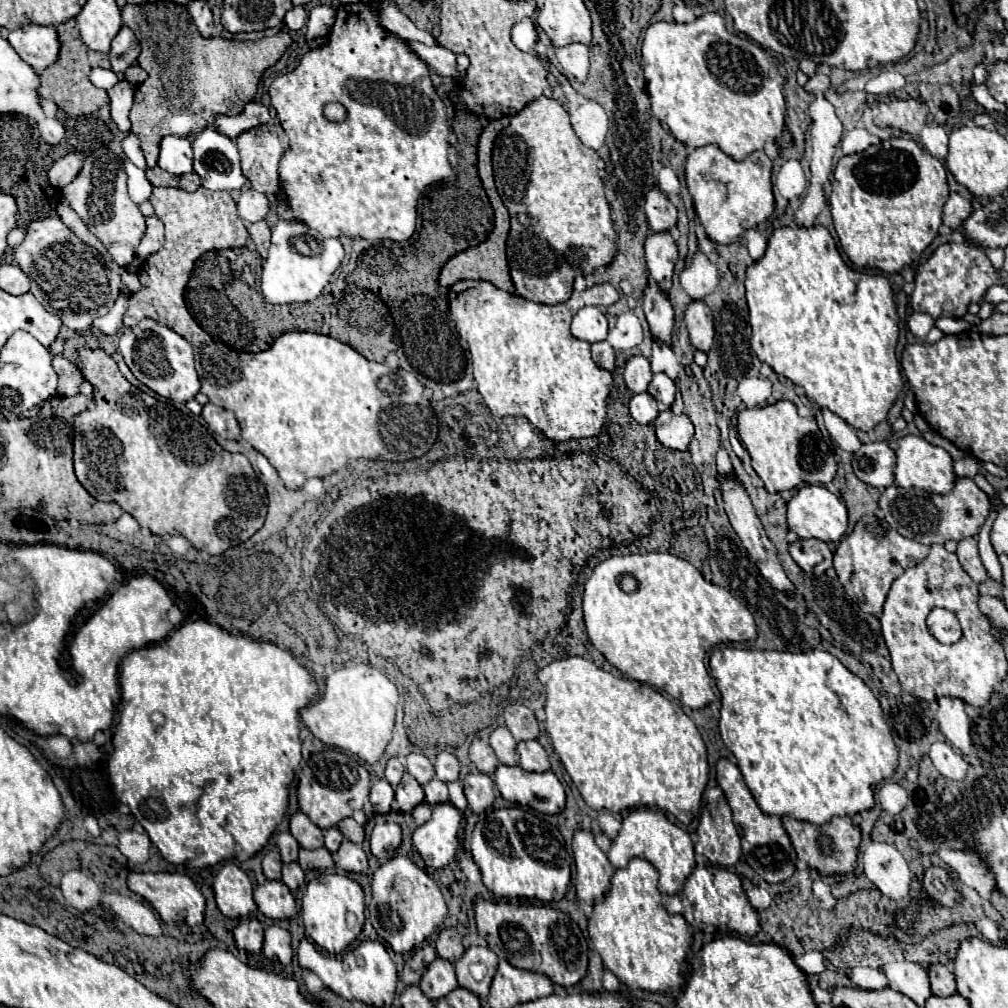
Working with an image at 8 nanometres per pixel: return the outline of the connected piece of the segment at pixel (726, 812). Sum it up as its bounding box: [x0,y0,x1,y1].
[695,795,741,867]

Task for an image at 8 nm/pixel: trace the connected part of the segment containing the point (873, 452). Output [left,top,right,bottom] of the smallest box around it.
[853,441,895,489]

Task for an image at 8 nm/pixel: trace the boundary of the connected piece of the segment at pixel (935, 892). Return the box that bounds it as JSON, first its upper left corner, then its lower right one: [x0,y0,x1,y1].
[923,867,961,907]

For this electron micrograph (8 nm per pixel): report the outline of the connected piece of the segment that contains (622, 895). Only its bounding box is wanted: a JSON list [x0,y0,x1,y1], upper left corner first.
[589,859,693,993]

